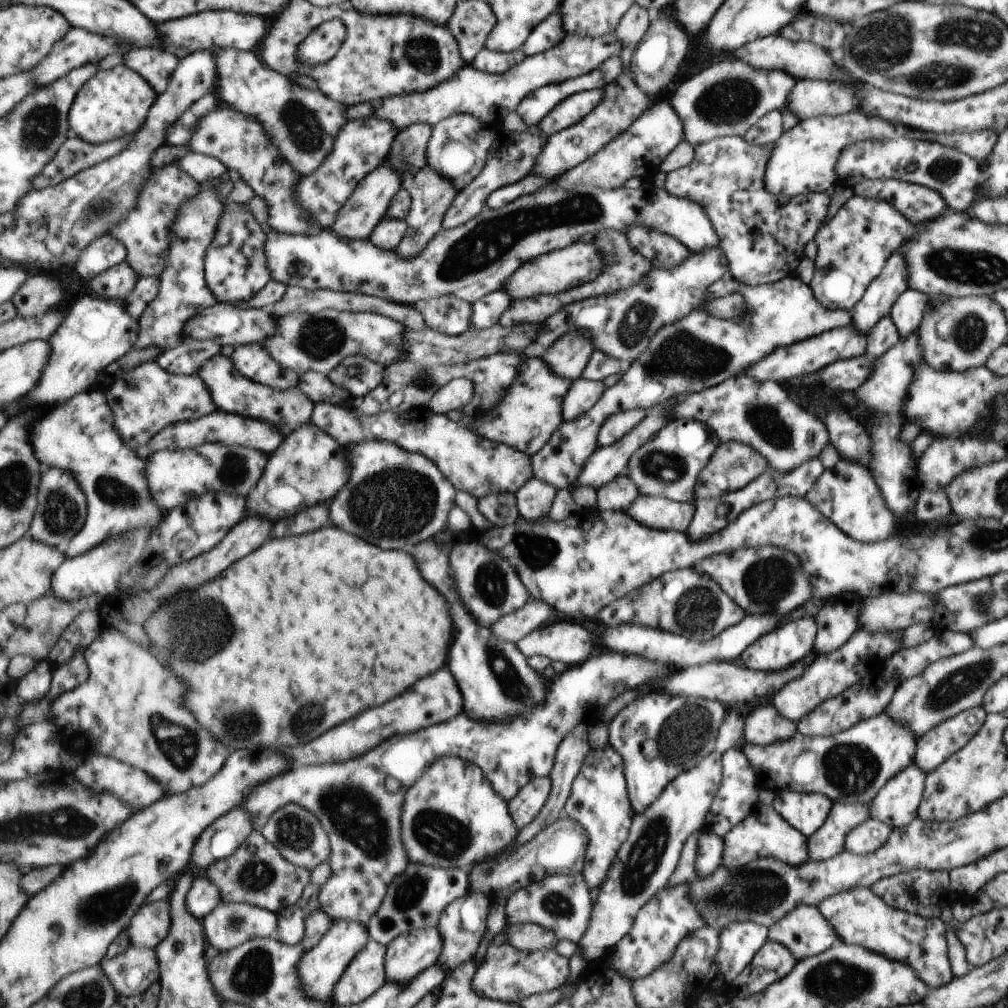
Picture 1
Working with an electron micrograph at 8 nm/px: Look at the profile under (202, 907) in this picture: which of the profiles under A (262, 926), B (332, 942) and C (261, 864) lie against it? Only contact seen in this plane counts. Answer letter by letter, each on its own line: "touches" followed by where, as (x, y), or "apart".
A: touches (212, 911)
B: apart
C: touches (216, 885)

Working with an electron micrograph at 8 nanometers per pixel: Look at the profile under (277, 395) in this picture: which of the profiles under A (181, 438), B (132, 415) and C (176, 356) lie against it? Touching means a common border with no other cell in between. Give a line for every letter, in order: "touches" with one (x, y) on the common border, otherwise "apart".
A: touches (253, 418)
B: touches (208, 389)
C: touches (206, 361)

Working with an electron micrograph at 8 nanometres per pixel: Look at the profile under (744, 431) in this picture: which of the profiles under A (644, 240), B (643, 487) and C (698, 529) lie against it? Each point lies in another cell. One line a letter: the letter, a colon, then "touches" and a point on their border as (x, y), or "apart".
A: apart
B: touches (700, 421)
C: touches (793, 468)

